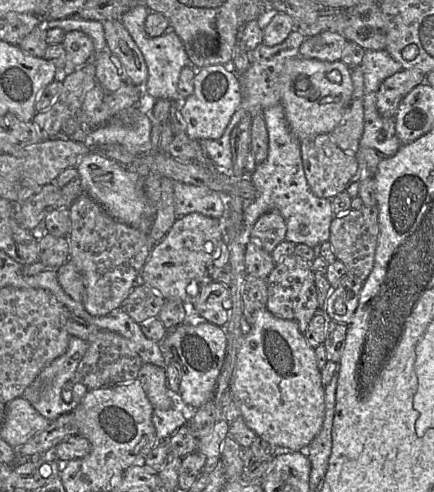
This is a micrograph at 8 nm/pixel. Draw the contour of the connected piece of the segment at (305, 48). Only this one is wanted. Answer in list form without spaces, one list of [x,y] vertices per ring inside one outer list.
[[[324,31],[308,37],[302,43],[299,55],[305,59],[335,62],[342,59],[348,40],[336,32]]]

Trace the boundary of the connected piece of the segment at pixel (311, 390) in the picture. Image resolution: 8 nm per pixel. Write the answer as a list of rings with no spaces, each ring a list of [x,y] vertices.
[[[267,308],[253,313],[251,330],[248,334],[243,334],[229,389],[246,425],[258,437],[275,447],[306,453],[306,447],[322,429],[325,418],[325,387],[322,384],[321,370],[317,366],[315,349],[307,343],[295,321],[278,318]]]

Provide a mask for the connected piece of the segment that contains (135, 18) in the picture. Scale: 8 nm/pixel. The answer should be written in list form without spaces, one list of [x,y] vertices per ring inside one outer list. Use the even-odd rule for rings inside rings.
[[[138,3],[121,17],[121,23],[128,31],[132,40],[143,55],[146,63],[148,76],[142,86],[144,102],[156,99],[168,99],[176,102],[176,111],[181,113],[184,100],[178,94],[177,85],[181,70],[189,66],[189,59],[182,41],[177,34],[170,30],[161,36],[149,37],[145,31],[145,20],[150,10],[143,4]]]

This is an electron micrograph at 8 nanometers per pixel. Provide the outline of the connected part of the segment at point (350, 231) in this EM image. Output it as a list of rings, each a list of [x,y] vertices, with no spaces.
[[[363,206],[360,210],[349,210],[345,214],[333,218],[330,226],[329,242],[336,259],[346,267],[348,274],[357,277],[362,282],[371,273],[380,233],[379,209],[375,206]]]

